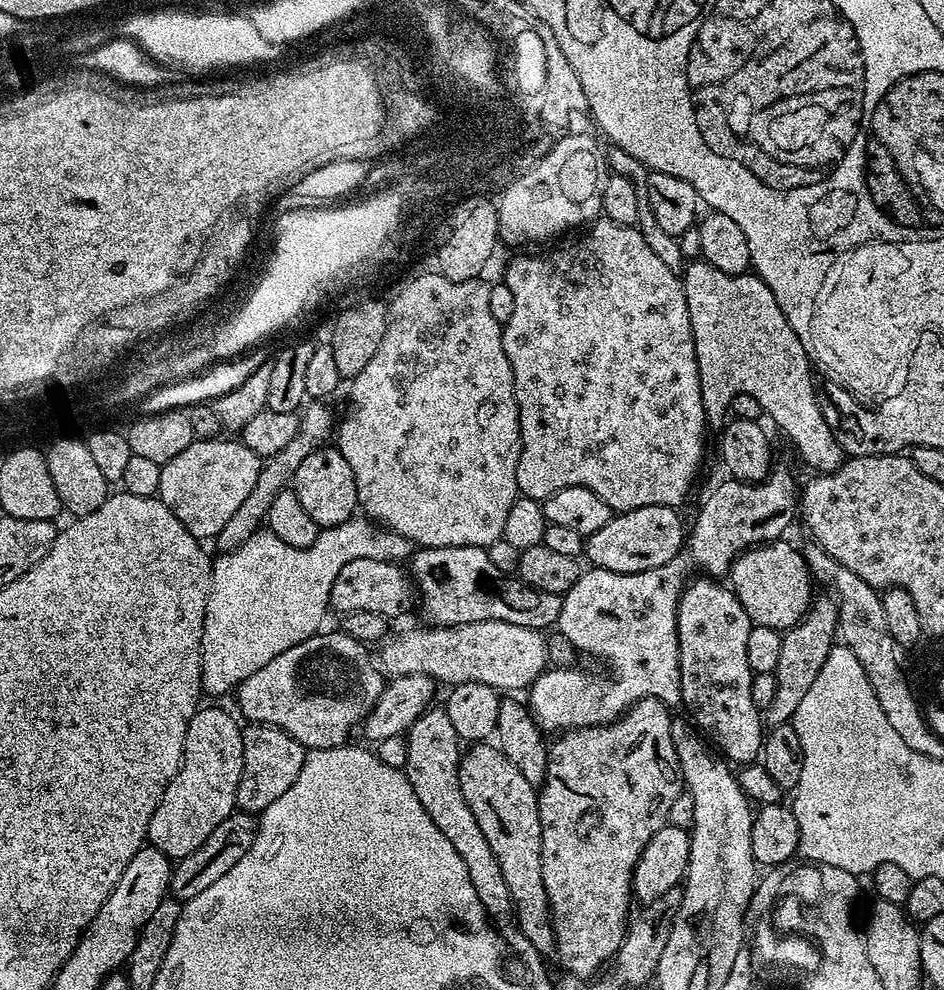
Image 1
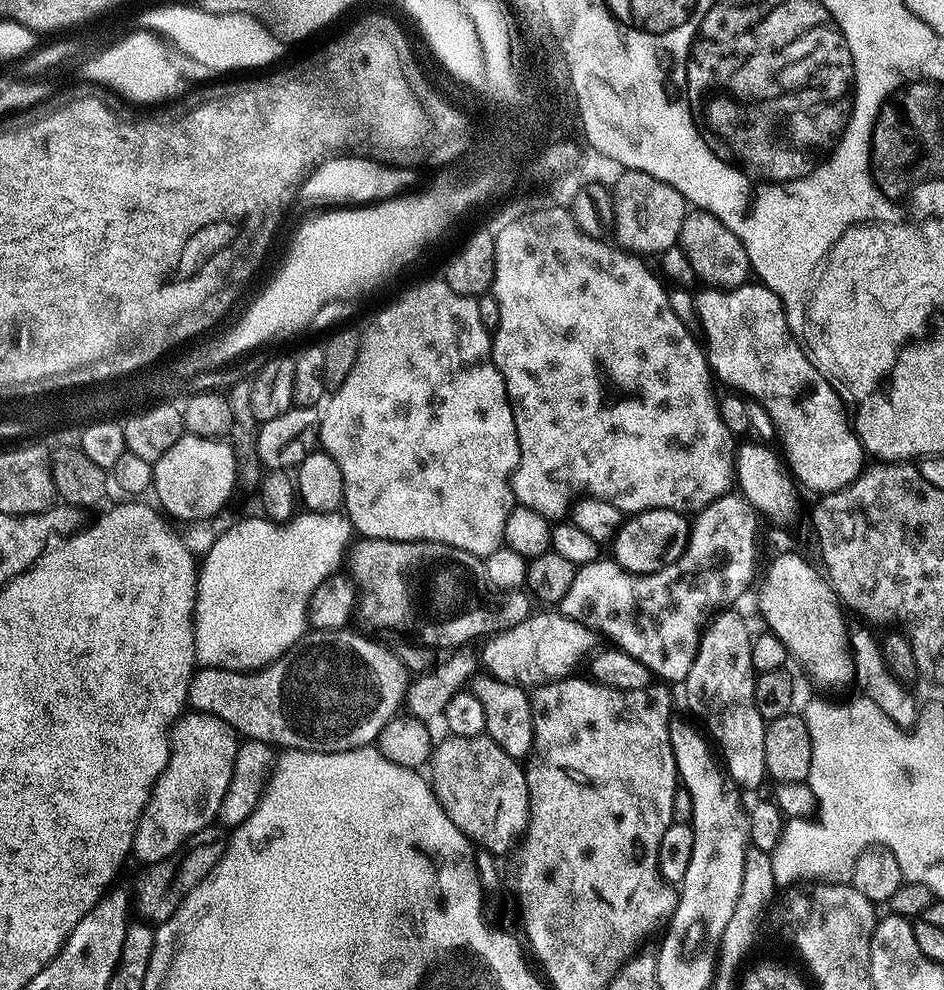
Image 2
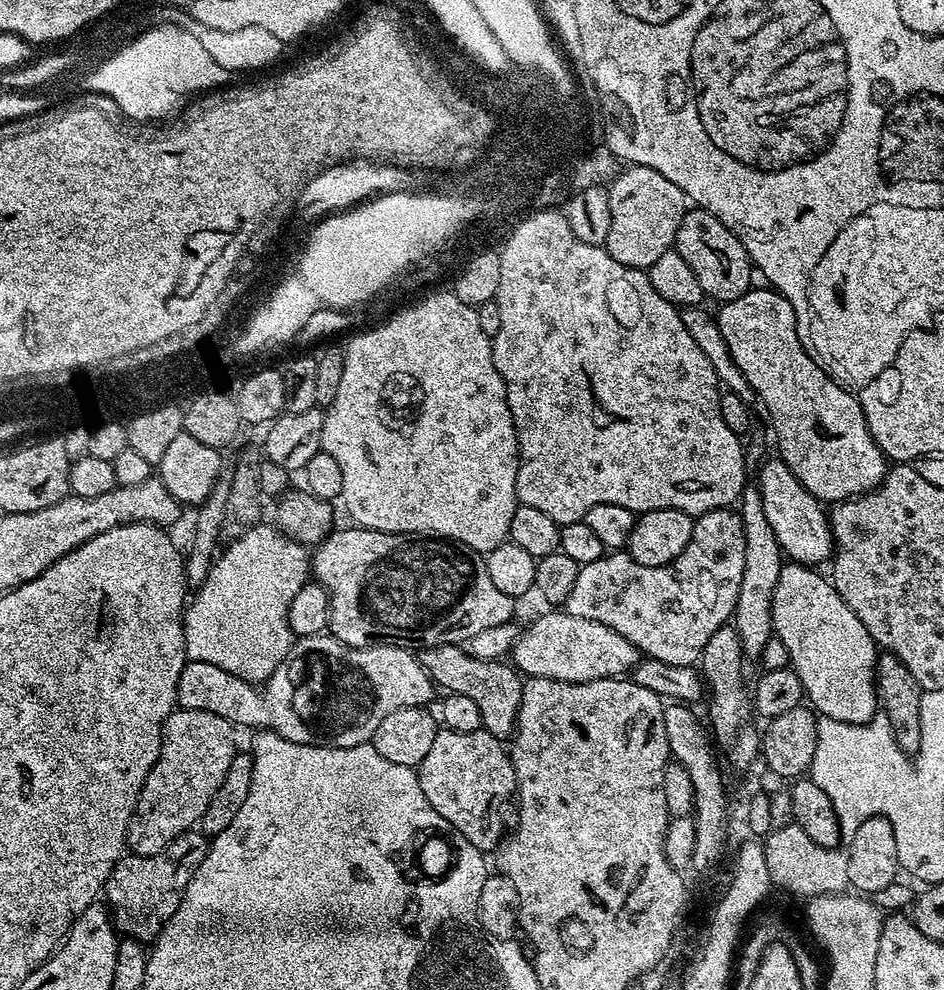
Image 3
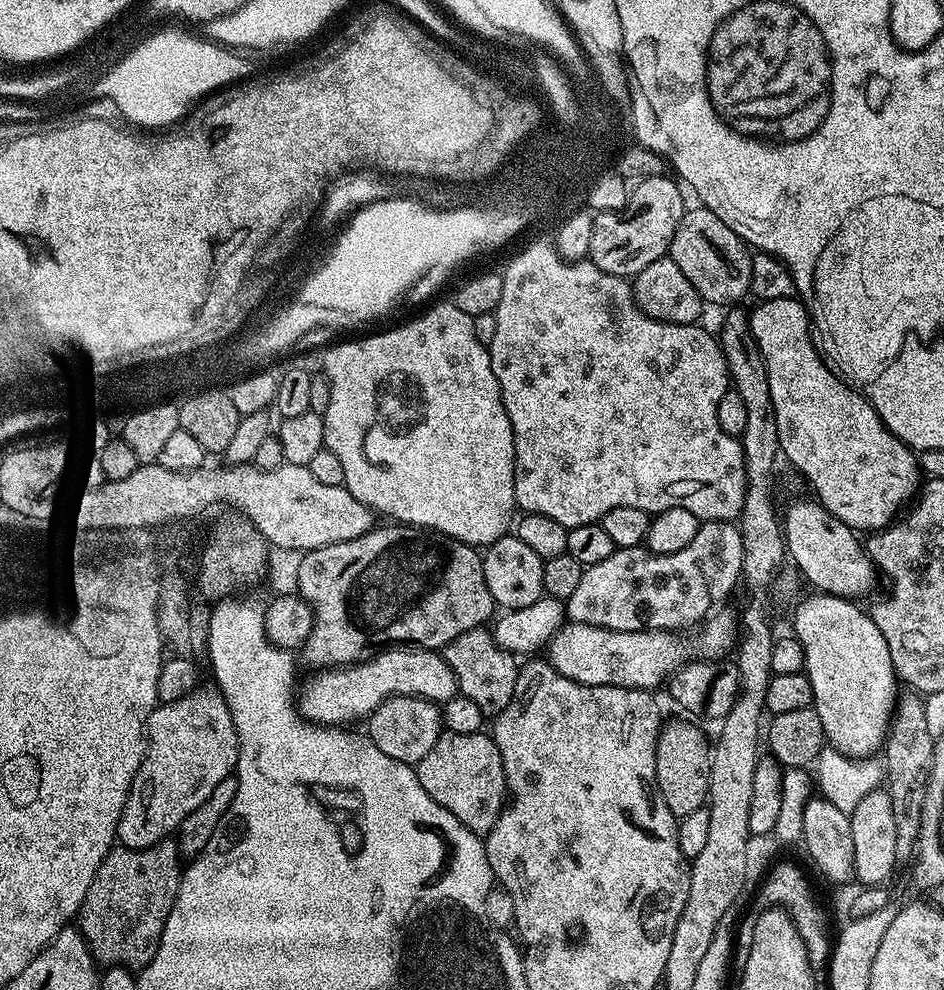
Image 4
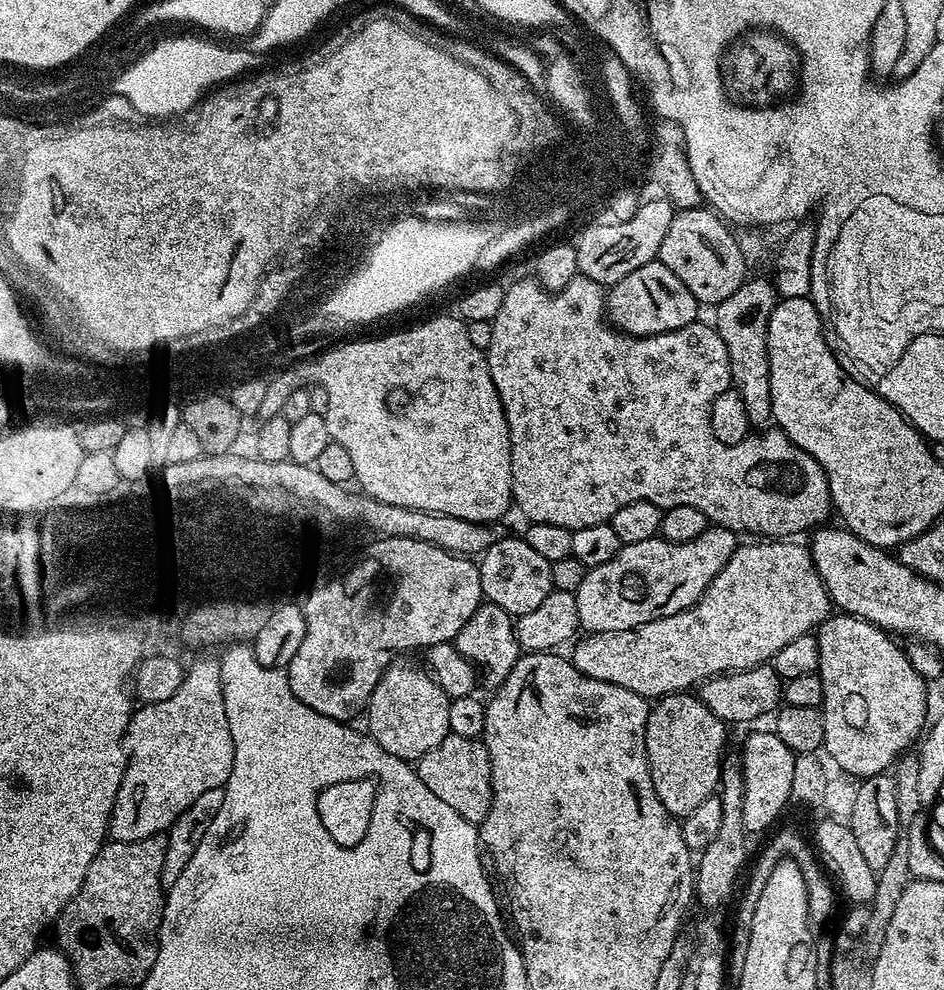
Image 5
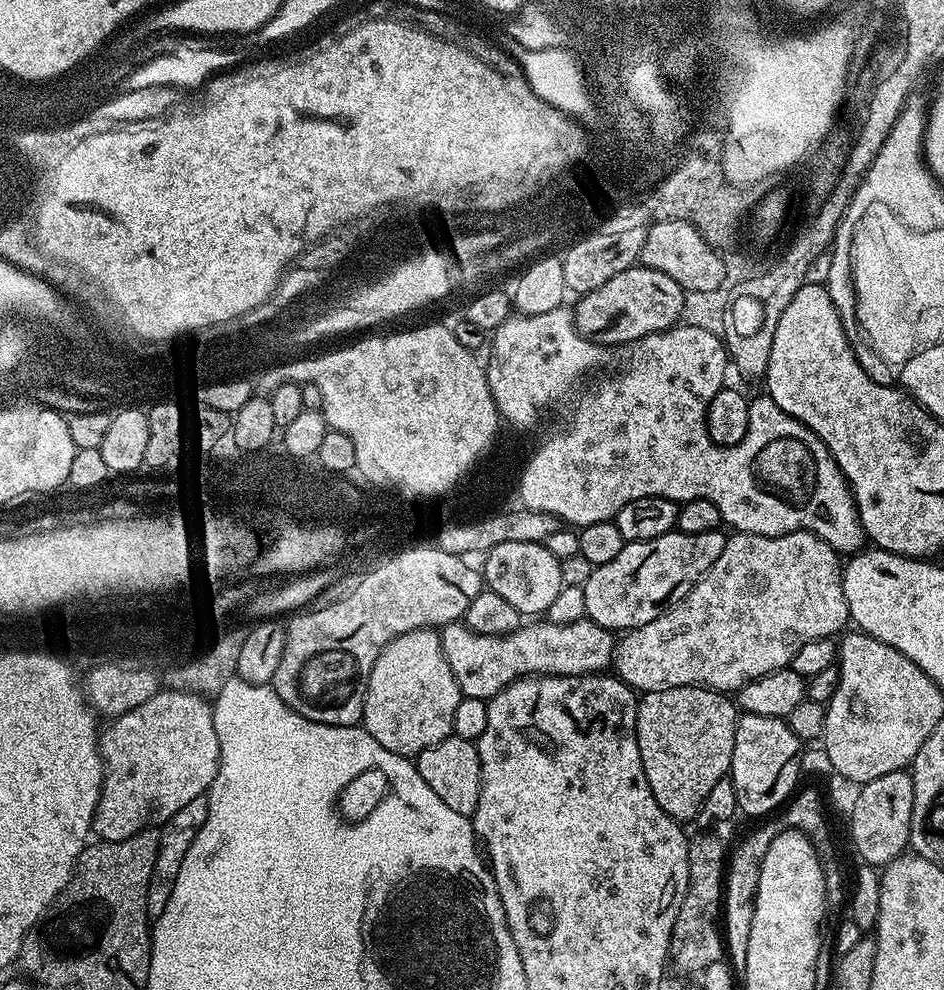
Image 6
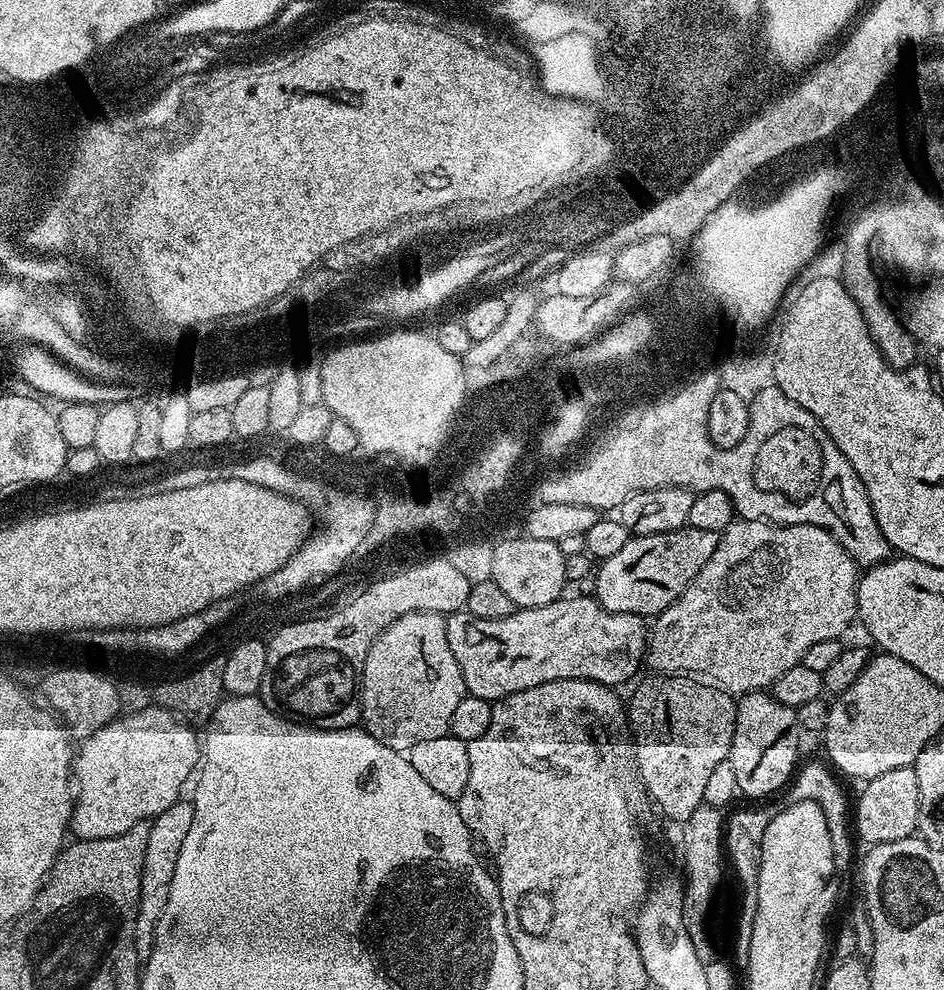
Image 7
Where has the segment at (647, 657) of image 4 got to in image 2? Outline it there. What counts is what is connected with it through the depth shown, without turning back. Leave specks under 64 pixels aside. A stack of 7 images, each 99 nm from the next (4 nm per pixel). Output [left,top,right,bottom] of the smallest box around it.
[478,610,594,686]

